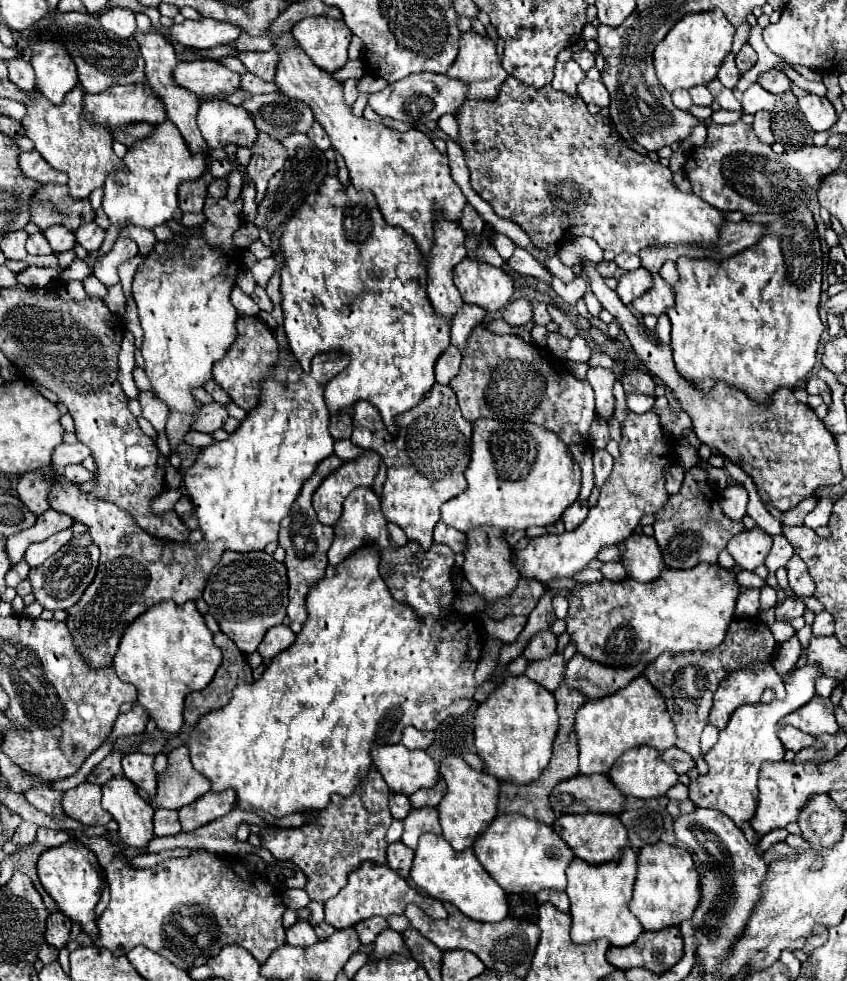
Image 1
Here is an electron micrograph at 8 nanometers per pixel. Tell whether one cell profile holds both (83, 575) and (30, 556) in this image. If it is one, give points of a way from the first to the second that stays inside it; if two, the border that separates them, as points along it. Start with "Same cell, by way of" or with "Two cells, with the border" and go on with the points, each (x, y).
Two cells, with the border (30, 568), (40, 567), (43, 563), (46, 563), (47, 559), (59, 551), (63, 545), (66, 545), (74, 535)

